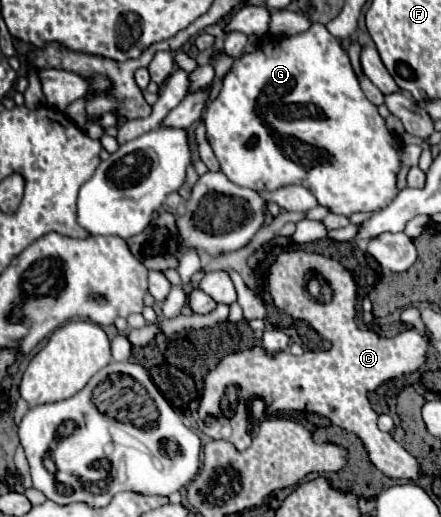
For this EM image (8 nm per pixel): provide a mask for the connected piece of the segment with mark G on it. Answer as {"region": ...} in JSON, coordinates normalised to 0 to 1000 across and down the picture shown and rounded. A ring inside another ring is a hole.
{"region":[[[712,44],[698,60],[676,64],[676,68],[658,68],[658,72],[599,68],[576,103],[540,110],[531,118],[526,133],[517,137],[517,145],[508,149],[508,161],[503,161],[503,172],[499,172],[494,188],[472,203],[472,215],[463,219],[463,238],[467,238],[467,269],[481,284],[490,308],[499,311],[503,335],[544,362],[594,369],[594,366],[635,366],[635,362],[649,362],[649,358],[685,358],[721,385],[721,397],[739,400],[757,416],[780,416],[780,420],[794,420],[803,412],[862,408],[862,404],[880,400],[893,389],[893,381],[902,377],[898,338],[907,335],[907,315],[912,315],[907,311],[907,269],[875,250],[875,238],[857,222],[853,203],[839,199],[830,191],[830,184],[821,180],[816,161],[807,153],[807,141],[794,126],[794,114],[789,114],[785,99],[739,60],[739,52],[726,48],[726,44]]]}

